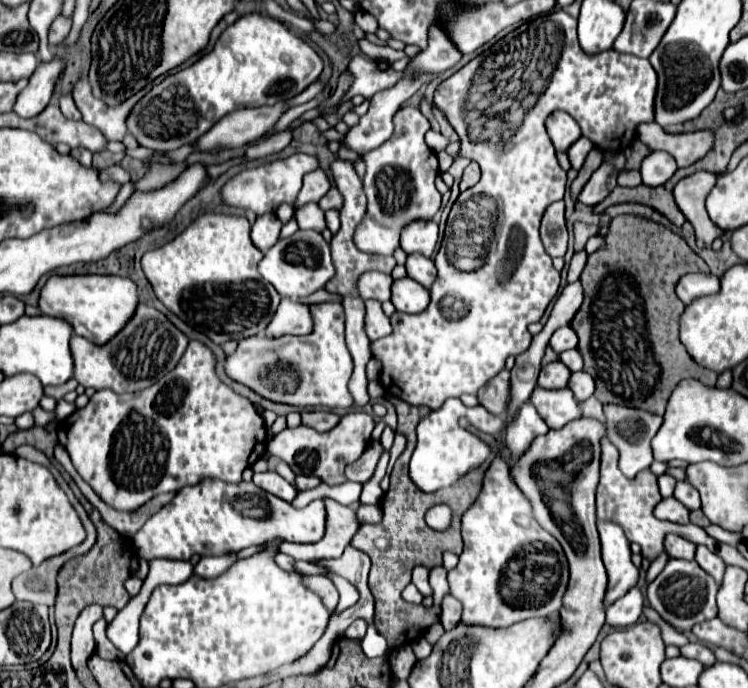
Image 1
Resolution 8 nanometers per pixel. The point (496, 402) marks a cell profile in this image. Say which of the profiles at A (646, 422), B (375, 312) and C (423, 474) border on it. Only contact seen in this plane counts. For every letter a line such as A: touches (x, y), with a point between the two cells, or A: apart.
A: apart
B: apart
C: touches (491, 412)

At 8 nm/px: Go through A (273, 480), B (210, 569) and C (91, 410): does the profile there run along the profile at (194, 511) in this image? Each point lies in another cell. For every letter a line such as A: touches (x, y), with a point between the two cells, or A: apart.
A: touches (271, 493)
B: touches (219, 554)
C: touches (208, 478)

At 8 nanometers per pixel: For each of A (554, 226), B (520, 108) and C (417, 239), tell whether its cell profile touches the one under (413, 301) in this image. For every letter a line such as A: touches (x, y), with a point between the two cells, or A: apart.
A: apart
B: touches (421, 311)
C: apart

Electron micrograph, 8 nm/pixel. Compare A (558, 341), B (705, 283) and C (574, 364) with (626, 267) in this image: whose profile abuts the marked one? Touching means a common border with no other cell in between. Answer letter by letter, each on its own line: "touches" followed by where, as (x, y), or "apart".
A: touches (576, 335)
B: touches (678, 282)
C: touches (581, 358)

